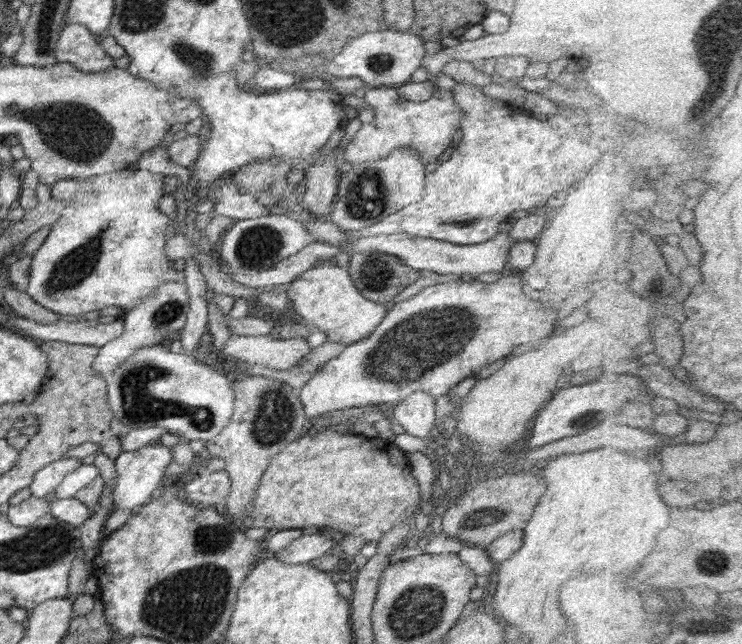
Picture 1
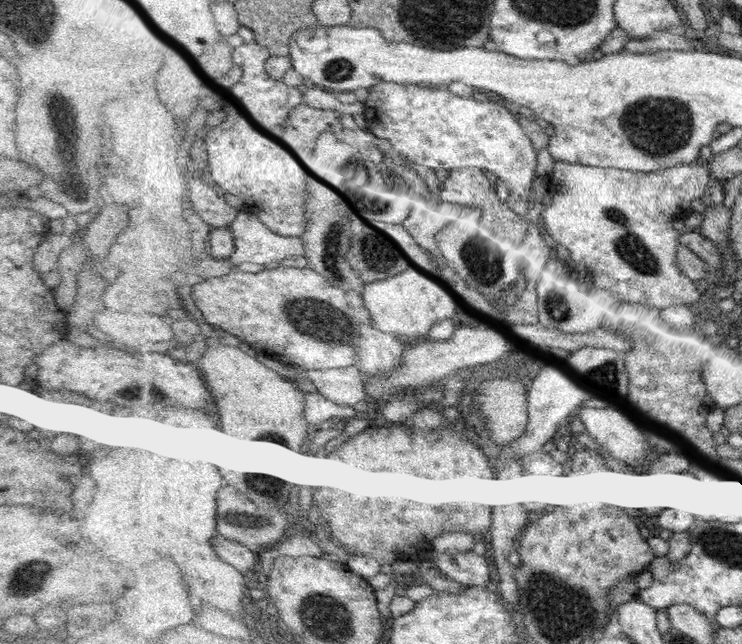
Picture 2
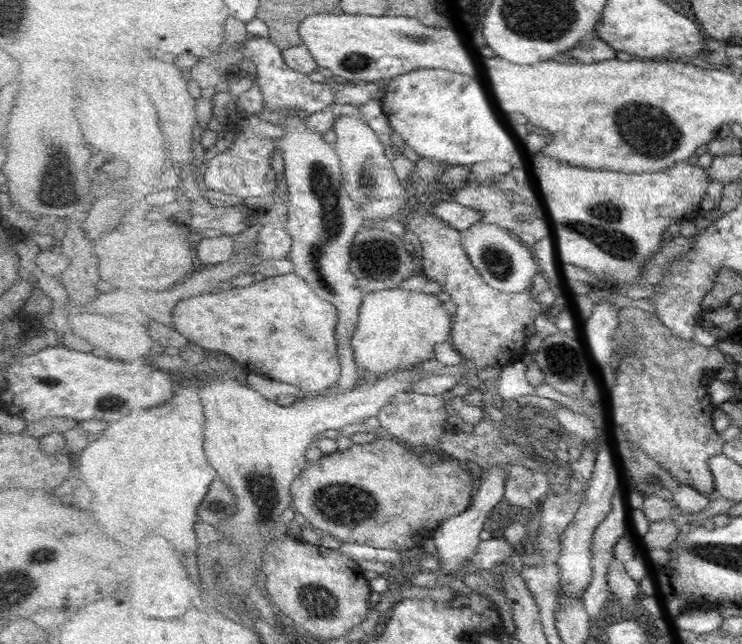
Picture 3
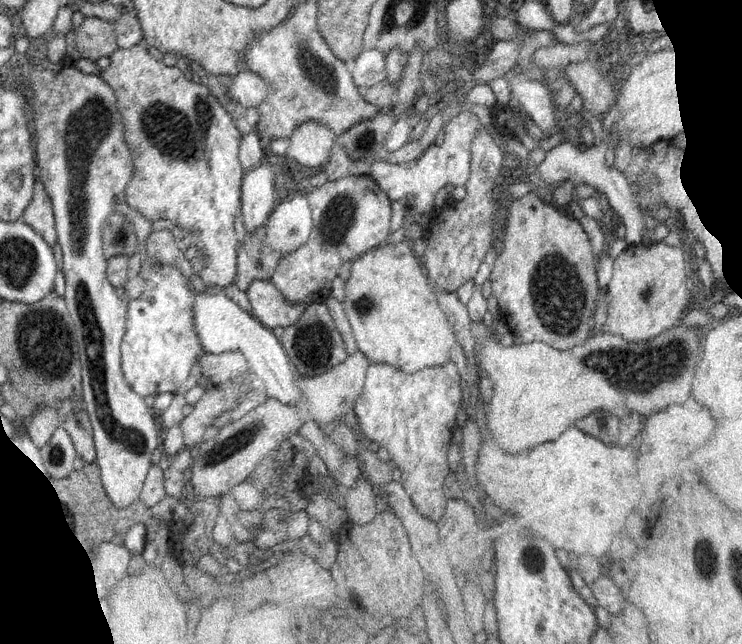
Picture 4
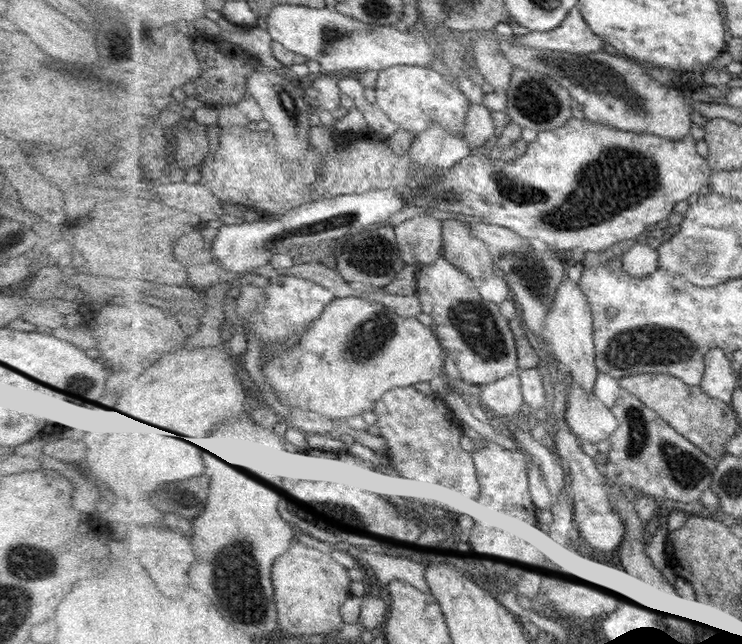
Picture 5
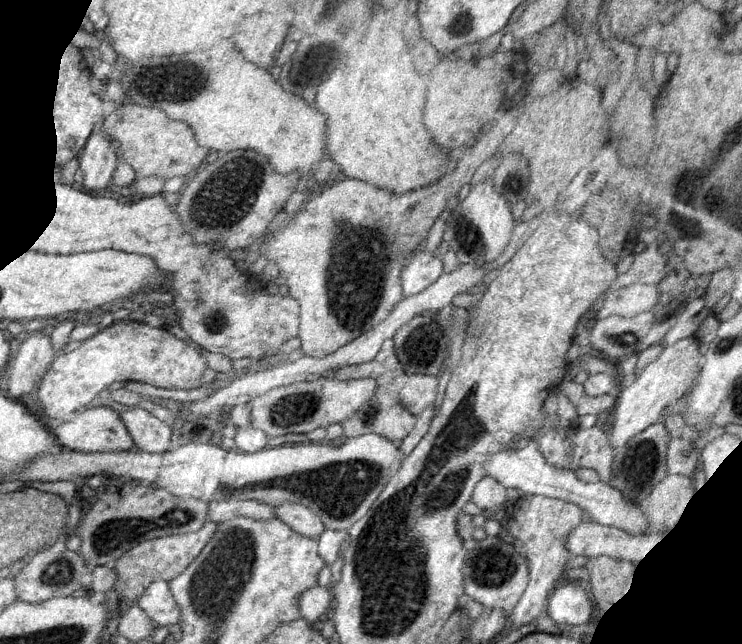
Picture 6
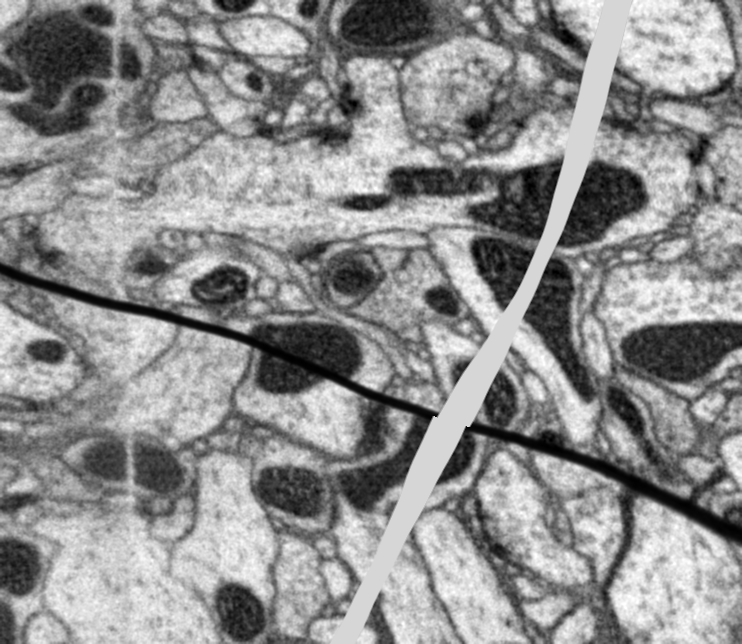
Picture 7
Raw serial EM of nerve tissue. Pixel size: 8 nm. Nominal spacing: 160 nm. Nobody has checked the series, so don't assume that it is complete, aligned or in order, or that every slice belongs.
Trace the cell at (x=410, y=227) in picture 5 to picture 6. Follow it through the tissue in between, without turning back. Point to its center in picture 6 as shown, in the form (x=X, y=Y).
(x=418, y=393)

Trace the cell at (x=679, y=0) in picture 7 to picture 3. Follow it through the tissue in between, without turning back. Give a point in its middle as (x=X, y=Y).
(x=637, y=22)

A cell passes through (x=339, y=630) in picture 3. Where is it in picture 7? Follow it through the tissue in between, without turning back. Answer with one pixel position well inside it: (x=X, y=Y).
(x=304, y=594)

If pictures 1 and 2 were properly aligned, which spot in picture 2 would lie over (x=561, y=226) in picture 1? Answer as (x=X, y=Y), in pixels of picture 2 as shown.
(x=190, y=218)

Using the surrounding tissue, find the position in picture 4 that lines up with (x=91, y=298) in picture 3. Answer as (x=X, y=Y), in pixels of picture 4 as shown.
(x=443, y=598)

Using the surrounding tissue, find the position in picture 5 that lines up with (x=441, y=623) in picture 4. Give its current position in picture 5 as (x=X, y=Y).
(x=64, y=287)

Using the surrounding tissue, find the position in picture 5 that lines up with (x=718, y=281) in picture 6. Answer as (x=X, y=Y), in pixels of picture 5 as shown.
(x=184, y=18)

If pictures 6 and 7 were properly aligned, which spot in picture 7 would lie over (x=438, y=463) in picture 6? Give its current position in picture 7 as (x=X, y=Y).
(x=457, y=206)

